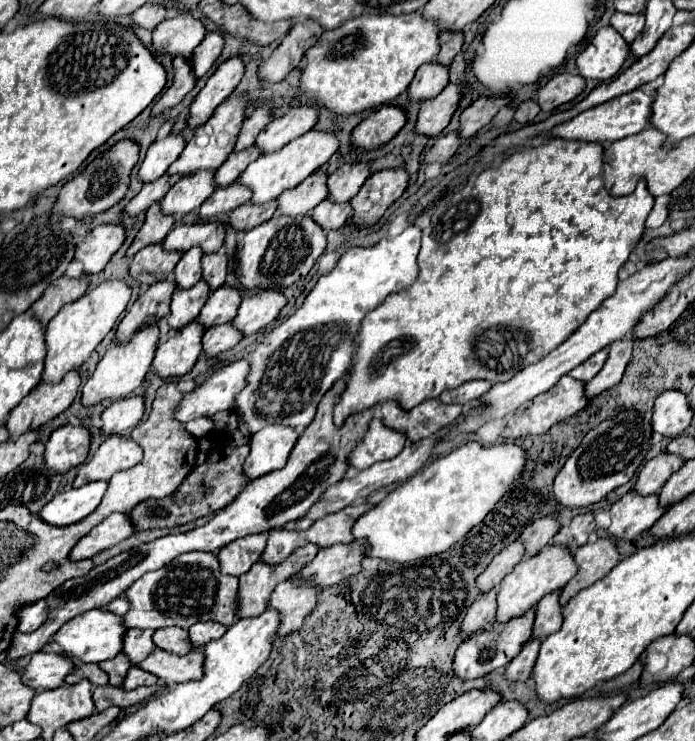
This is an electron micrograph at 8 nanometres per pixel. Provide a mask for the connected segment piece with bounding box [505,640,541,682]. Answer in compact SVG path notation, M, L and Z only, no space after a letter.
M531 640L523 646L523 650L505 666L505 676L507 680L513 682L527 682L529 680L529 670L535 664L537 652L539 652L539 644L541 640Z

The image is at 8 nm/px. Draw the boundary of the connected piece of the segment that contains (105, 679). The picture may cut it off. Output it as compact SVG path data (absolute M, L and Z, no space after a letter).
M81 664L81 666L77 666L77 676L81 678L87 678L87 680L91 680L91 684L95 684L95 686L107 686L109 684L109 676L107 676L107 672L103 672L101 668L99 668L99 664Z

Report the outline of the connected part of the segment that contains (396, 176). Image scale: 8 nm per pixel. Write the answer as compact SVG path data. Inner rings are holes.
M391 168L375 172L365 180L355 198L351 198L351 224L355 228L371 228L385 214L385 210L407 188L407 172L403 168Z

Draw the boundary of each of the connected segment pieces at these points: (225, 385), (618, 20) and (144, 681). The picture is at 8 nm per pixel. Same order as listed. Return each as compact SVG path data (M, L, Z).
M241 358L229 366L219 368L197 390L189 392L183 398L177 410L177 418L181 422L189 422L195 418L231 410L235 406L235 396L247 386L249 368L251 362L247 358Z
M615 12L611 16L611 26L617 28L621 32L621 36L625 36L625 40L631 44L645 26L645 12L637 12L637 14Z
M133 666L133 668L129 670L129 676L125 678L123 688L125 688L125 690L133 690L133 688L137 688L137 686L155 686L157 680L159 680L157 676L149 674L149 672L143 672L139 666Z

